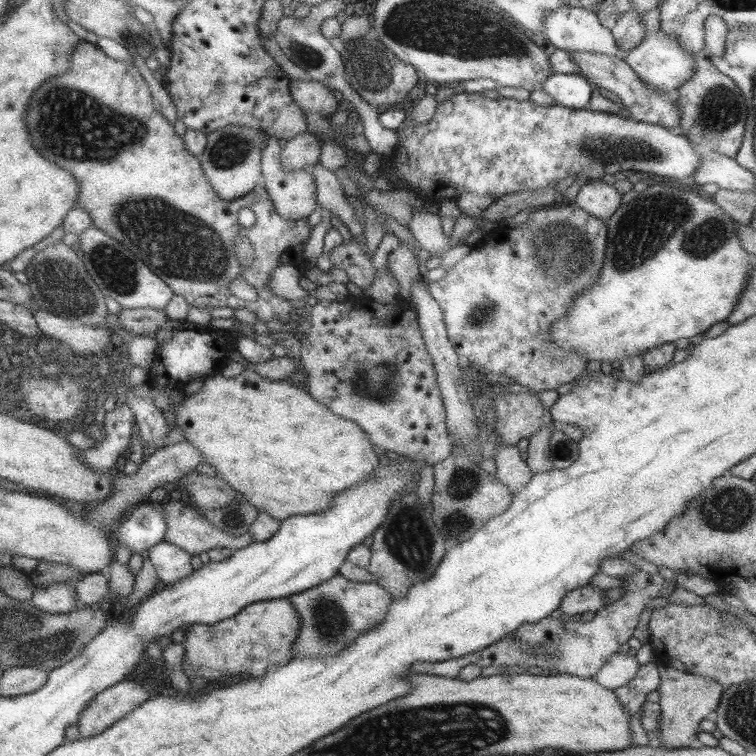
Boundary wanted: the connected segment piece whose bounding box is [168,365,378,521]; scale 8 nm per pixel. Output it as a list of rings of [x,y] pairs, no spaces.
[[[250,365],[235,378],[206,377],[201,390],[174,405],[168,418],[173,427],[183,431],[184,440],[199,449],[201,462],[215,467],[214,476],[227,481],[258,511],[280,521],[293,514],[327,510],[333,496],[371,478],[378,464],[373,444],[357,423],[333,414],[301,387],[259,376]]]

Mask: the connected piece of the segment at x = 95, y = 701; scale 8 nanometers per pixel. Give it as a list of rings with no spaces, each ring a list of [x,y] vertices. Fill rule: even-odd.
[[[135,680],[119,681],[109,686],[91,698],[91,702],[79,712],[76,725],[80,738],[99,734],[147,698],[151,698],[151,690]]]

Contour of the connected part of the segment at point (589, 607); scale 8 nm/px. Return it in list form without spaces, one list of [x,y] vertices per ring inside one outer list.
[[[583,586],[565,594],[557,608],[563,617],[575,614],[581,615],[584,612],[597,613],[605,606],[605,598],[608,590],[601,590],[597,586]]]

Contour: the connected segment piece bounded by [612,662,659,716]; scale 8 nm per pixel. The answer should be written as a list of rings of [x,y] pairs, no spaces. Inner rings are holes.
[[[647,662],[639,665],[635,676],[626,682],[624,686],[619,686],[612,690],[623,705],[623,709],[629,713],[629,716],[639,711],[639,708],[647,694],[655,691],[659,687],[659,673],[657,666],[653,662]]]

